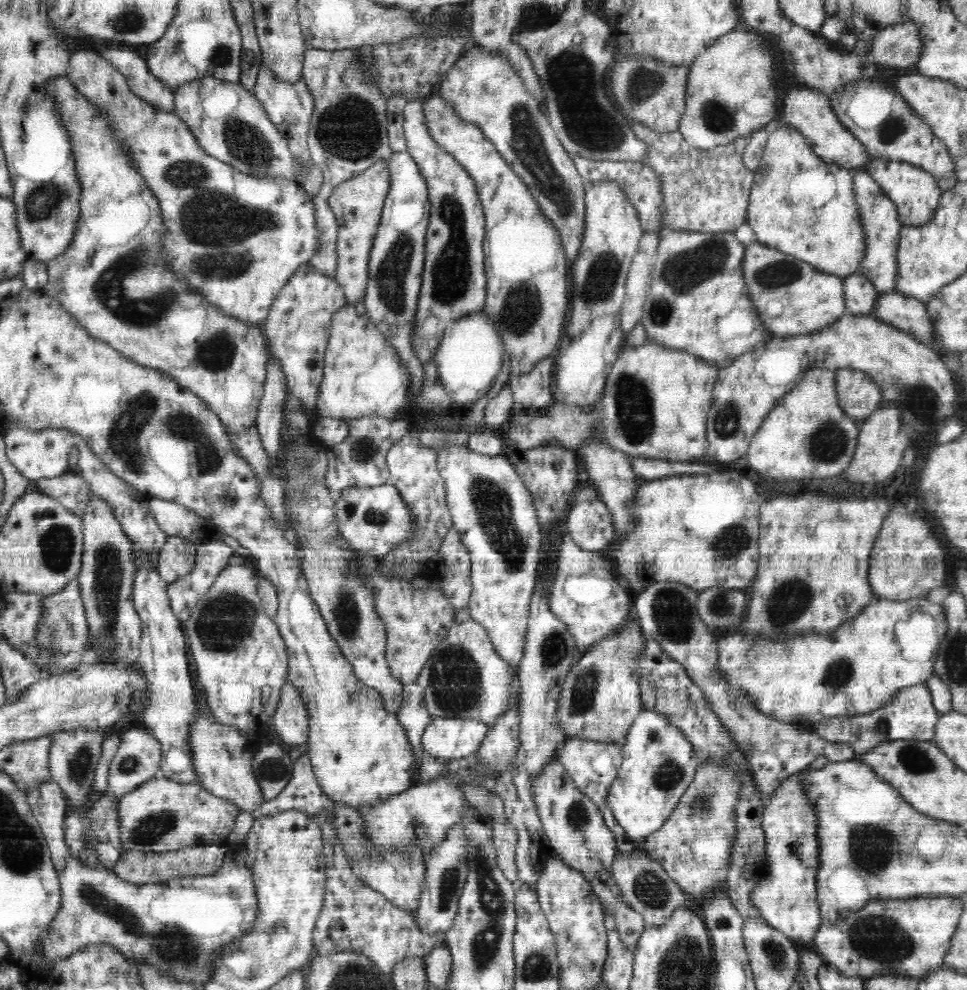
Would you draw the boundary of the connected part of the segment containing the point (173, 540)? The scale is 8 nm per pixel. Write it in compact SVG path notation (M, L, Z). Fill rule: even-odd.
M168 536L159 550L157 569L160 576L169 583L186 577L194 568L197 547L186 538Z

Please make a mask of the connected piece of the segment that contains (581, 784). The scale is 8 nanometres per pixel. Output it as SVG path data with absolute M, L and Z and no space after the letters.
M574 737L563 738L560 748L557 749L556 757L564 765L566 772L578 789L586 794L592 802L596 803L610 832L615 834L615 838L619 843L624 843L626 841L624 828L618 824L614 813L612 813L610 807L608 807L608 803L606 803L610 786L616 780L618 769L623 761L622 743L594 742L590 739Z

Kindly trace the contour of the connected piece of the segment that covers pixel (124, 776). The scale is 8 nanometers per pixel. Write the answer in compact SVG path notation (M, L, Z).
M130 727L120 736L119 747L109 766L108 788L105 793L119 799L150 779L156 778L157 775L160 775L161 758L160 741L146 728Z

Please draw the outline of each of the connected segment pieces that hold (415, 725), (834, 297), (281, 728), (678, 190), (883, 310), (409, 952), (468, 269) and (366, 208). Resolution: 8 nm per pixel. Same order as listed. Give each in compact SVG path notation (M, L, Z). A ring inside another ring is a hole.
M417 682L403 685L401 707L397 712L399 723L405 728L416 760L423 758L422 734L433 716L425 705L424 688Z
M758 242L746 246L742 274L762 325L773 336L794 337L822 330L847 312L842 277L820 272L792 255Z
M286 682L273 714L275 730L287 746L298 746L308 740L310 723L300 690Z
M634 120L630 121L629 125L632 127L634 136L648 145L648 152L646 152L642 164L652 167L656 171L656 175L660 177L662 199L664 199L662 226L665 228L665 232L681 230L723 233L735 231L746 222L750 192L752 185L755 184L754 171L746 168L742 159L743 150L746 148L748 140L750 140L750 133L712 150L702 150L689 145L679 130L669 133L656 133L656 131L648 129L646 125Z
M896 290L884 292L876 300L872 316L911 334L921 343L934 344L934 325L928 316L926 303L914 297Z
M326 812L319 821L326 842L326 886L324 907L314 928L314 955L330 955L336 952L357 952L368 955L384 973L392 973L394 965L409 956L424 957L433 948L443 946L447 933L426 935L420 932L415 914L397 908L380 892L361 880L350 865L342 843L338 840L333 818Z
M425 99L408 101L403 110L407 151L426 179L428 201L430 201L424 272L411 340L412 347L423 365L435 360L436 354L436 352L428 352L428 344L420 342L420 332L428 318L432 316L438 318L438 334L442 334L442 330L452 326L454 320L480 313L486 304L486 259L484 258L486 221L478 191L468 171L453 158L452 154L446 153L432 139L424 119L424 102Z
M386 159L378 160L372 167L354 178L342 182L330 194L328 205L334 211L338 223L338 238L336 240L336 257L338 262L333 276L342 290L348 304L354 305L363 300L368 284L368 258L376 230L382 217L382 208L390 190L390 171Z

